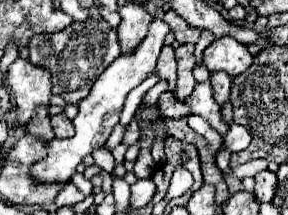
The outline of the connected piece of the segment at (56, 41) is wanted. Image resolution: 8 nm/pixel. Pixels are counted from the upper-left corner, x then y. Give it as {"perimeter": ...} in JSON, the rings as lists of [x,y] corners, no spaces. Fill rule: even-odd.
{"perimeter":[[[106,20],[94,22],[72,22],[58,34],[36,34],[28,42],[30,62],[34,66],[44,66],[52,74],[52,92],[62,96],[68,104],[78,104],[86,98],[96,82],[98,74],[106,70],[106,66],[120,54],[120,44],[116,38],[116,30],[106,26]]]}

